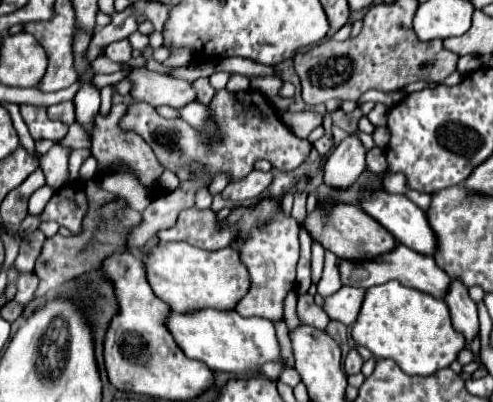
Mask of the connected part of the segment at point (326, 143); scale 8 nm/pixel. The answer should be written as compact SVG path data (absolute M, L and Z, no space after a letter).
M327 114L324 117L324 120L325 120L323 122L324 135L313 144L313 146L319 152L321 157L325 157L326 154L334 147L332 139L332 118L330 114Z

